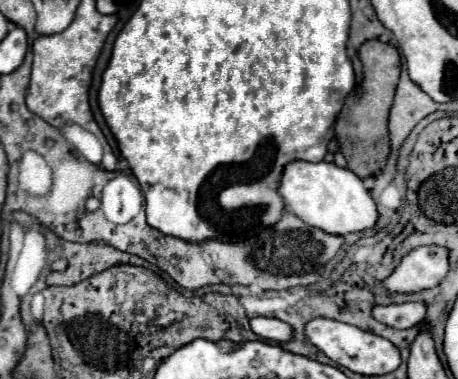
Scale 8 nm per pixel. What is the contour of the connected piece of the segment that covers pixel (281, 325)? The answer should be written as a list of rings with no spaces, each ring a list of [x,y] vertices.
[[[254,317],[250,321],[250,327],[256,335],[264,337],[264,339],[272,339],[272,341],[288,341],[292,337],[292,327],[280,319],[272,319],[272,317]]]

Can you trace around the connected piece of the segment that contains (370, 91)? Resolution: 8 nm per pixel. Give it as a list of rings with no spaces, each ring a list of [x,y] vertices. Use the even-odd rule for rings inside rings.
[[[378,39],[362,43],[358,49],[362,61],[362,83],[350,91],[346,103],[336,119],[334,135],[340,143],[340,151],[348,161],[348,169],[360,179],[374,175],[384,167],[390,155],[388,141],[388,109],[392,107],[392,97],[396,91],[396,81],[400,77],[400,55],[390,43],[380,43]]]

